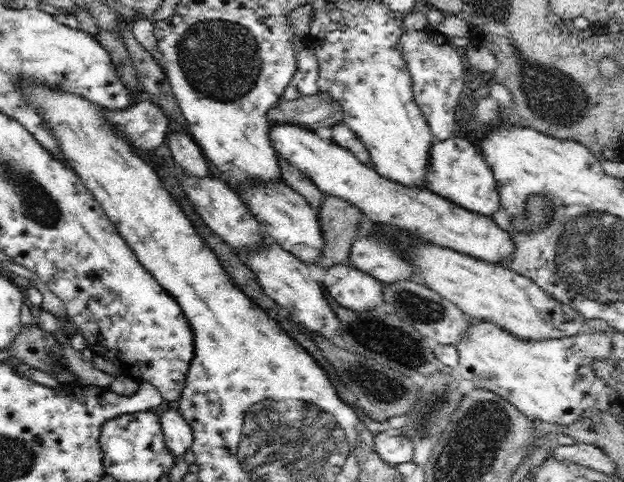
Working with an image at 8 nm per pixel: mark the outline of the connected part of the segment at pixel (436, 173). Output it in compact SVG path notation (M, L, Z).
M462 138L434 140L430 146L428 166L426 166L425 187L455 205L488 217L492 217L500 207L498 185L492 174L492 169L486 164L476 143Z

